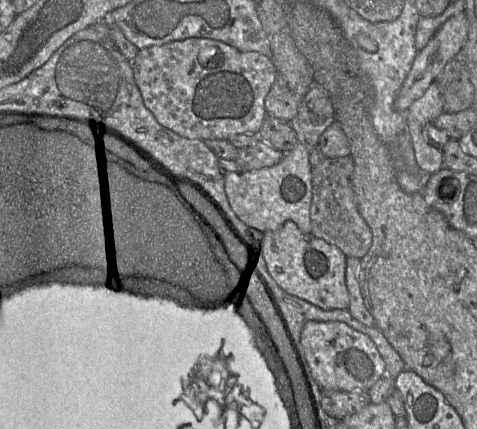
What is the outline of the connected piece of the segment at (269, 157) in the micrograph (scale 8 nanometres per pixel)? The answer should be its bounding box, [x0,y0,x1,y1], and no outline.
[235,135,284,171]

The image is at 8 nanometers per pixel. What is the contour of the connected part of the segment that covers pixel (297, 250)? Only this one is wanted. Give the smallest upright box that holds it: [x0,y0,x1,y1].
[266,221,350,310]

